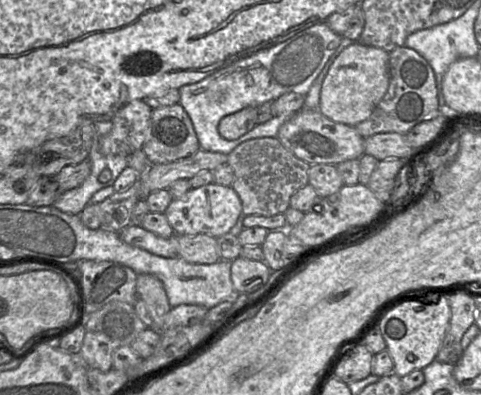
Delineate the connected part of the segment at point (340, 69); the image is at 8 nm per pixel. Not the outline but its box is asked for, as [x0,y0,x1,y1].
[319,42,389,127]

